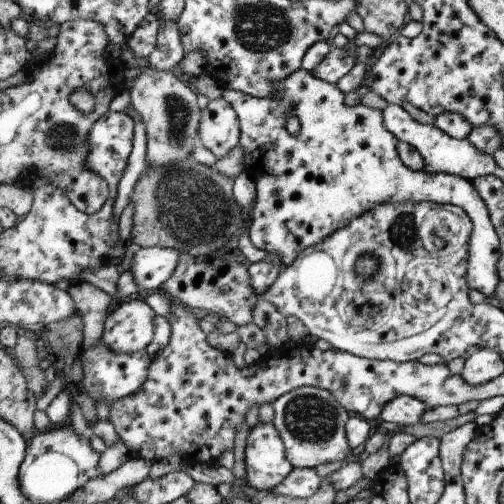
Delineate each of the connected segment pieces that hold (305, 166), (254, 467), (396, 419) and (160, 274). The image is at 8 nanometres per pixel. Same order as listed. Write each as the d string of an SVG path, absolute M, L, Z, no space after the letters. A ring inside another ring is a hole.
M299 68L293 74L290 74L285 80L282 80L278 84L279 90L270 97L252 97L241 91L225 88L222 98L227 99L229 104L233 105L233 108L238 112L240 120L240 127L242 128L242 136L240 145L244 148L244 160L245 162L257 162L257 156L259 156L259 146L261 146L261 156L287 156L283 158L285 166L273 166L273 168L281 168L281 172L277 170L271 170L271 158L267 158L267 172L256 180L257 185L257 198L255 208L252 212L252 218L250 222L249 236L252 244L260 249L265 250L268 254L278 255L282 260L282 264L285 267L290 267L295 259L298 258L299 253L302 253L304 249L311 248L322 242L323 239L327 239L335 231L339 231L345 227L352 219L357 219L364 212L370 211L373 207L383 203L396 203L396 202L412 202L420 203L423 201L431 201L432 203L439 203L441 205L453 205L459 207L472 222L472 231L467 241L467 258L466 258L466 271L465 278L469 288L477 289L484 296L492 296L497 283L500 281L497 276L496 262L499 258L500 252L498 247L498 236L495 234L493 225L491 224L487 209L481 197L477 194L477 191L473 188L473 185L467 179L460 176L448 175L445 173L426 173L425 171L412 171L399 160L395 145L397 139L384 127L382 111L376 108L369 108L360 102L356 105L345 106L344 95L338 89L337 84L326 83L321 79L315 78L310 72ZM291 115L295 115L298 123L300 124L299 132L297 136L291 136L286 124Z
M258 421L249 431L245 448L245 479L265 495L277 488L296 466L287 458L283 437L274 421Z
M401 395L384 404L378 417L403 427L421 422L421 415L428 409L423 401L409 395Z
M142 247L134 258L129 271L132 272L139 295L145 290L157 291L178 269L182 259L180 250L167 247Z

